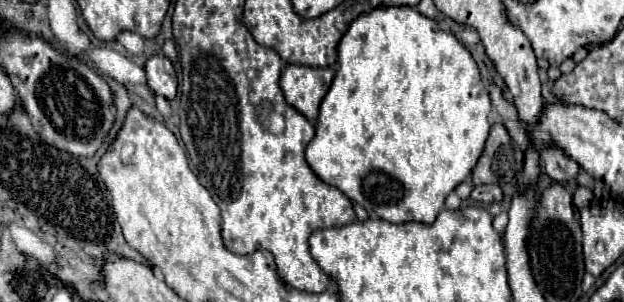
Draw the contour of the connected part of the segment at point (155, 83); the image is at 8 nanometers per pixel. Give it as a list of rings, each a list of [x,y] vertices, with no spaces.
[[[161,54],[151,56],[145,64],[145,72],[147,72],[147,84],[155,94],[165,96],[167,100],[175,98],[177,76],[175,76],[175,68],[169,58],[165,58]]]

